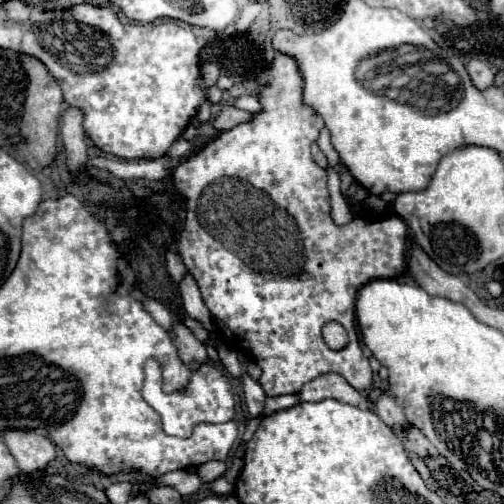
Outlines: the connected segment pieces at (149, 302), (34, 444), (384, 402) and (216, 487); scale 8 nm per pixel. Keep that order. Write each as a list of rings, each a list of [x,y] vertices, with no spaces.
[[[145,299],[145,309],[151,313],[151,317],[165,329],[165,331],[169,331],[171,333],[171,329],[173,329],[173,317],[171,317],[171,313],[167,311],[167,307],[163,307],[159,301],[155,301],[155,299]]]
[[[11,429],[1,433],[1,439],[15,455],[17,465],[23,473],[41,471],[57,457],[57,447],[47,437],[37,435],[35,431]]]
[[[383,393],[383,397],[379,397],[379,401],[375,403],[375,413],[383,419],[383,423],[387,427],[391,427],[393,431],[403,431],[405,427],[409,427],[401,405],[387,393]]]
[[[220,477],[211,483],[211,489],[215,494],[221,496],[229,495],[233,489],[233,484],[229,483],[224,477]]]

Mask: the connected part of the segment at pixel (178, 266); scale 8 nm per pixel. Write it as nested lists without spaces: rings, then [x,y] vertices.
[[[177,253],[167,255],[167,271],[173,277],[173,281],[177,281],[177,283],[181,283],[181,279],[185,277],[187,267],[183,265],[183,261],[181,261],[181,257]]]

